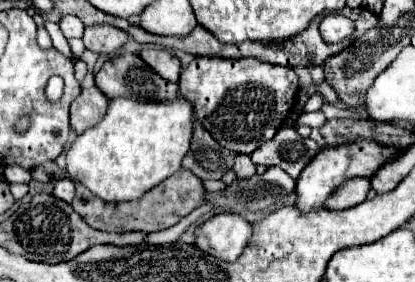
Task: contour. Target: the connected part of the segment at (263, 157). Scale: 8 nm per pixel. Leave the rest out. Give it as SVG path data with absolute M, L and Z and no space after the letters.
M287 124L285 128L279 128L273 140L269 144L263 144L257 148L257 152L251 154L253 164L263 166L279 166L285 170L293 180L301 174L301 170L311 162L311 158L321 148L311 138L301 138L295 130L295 126Z

